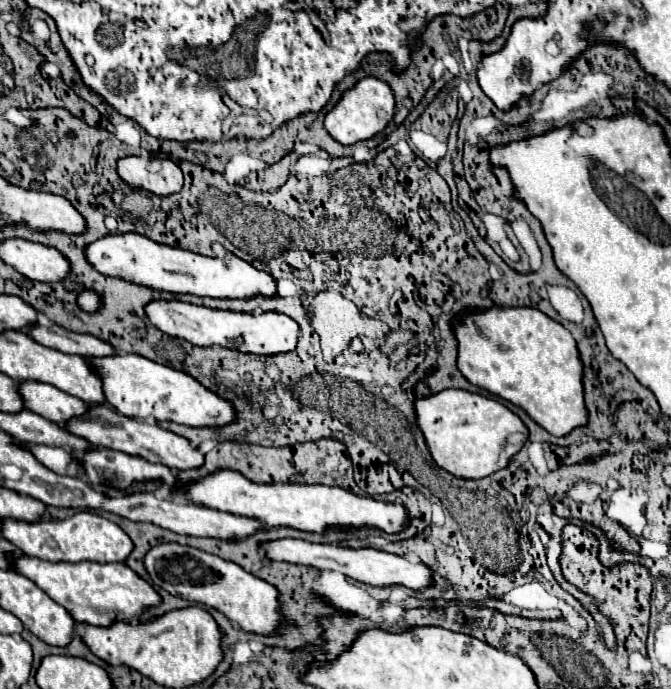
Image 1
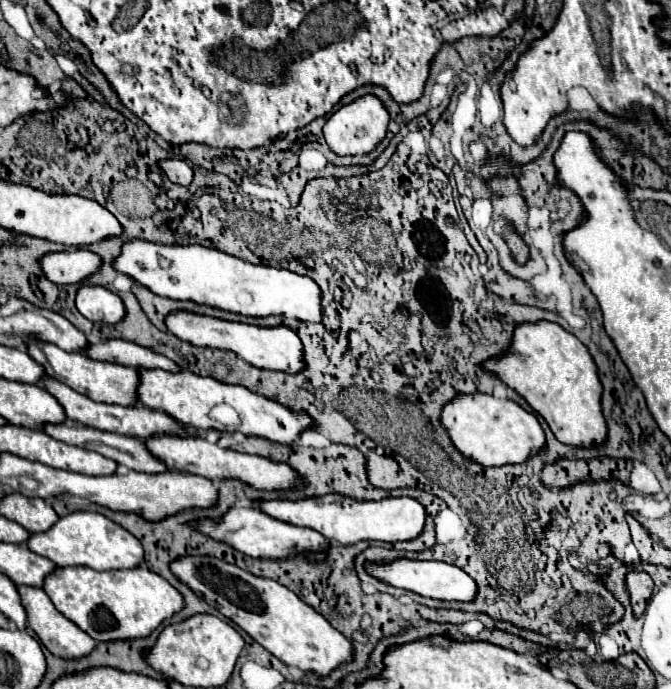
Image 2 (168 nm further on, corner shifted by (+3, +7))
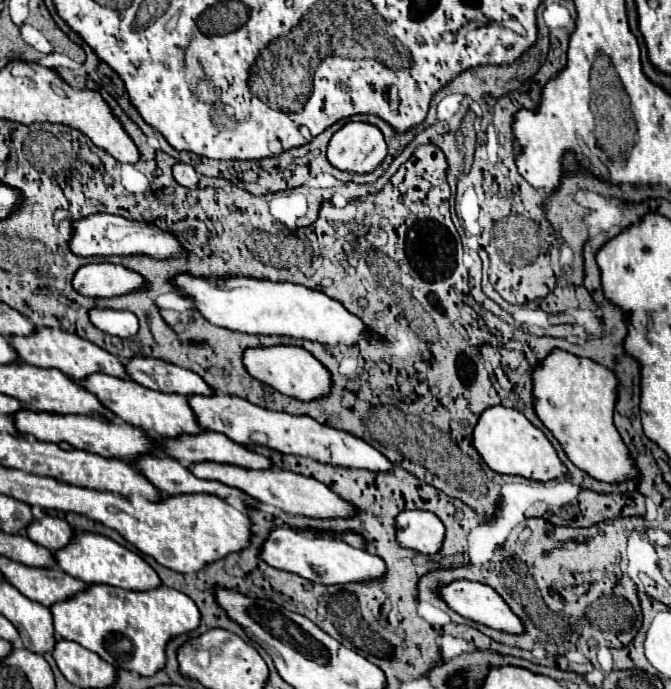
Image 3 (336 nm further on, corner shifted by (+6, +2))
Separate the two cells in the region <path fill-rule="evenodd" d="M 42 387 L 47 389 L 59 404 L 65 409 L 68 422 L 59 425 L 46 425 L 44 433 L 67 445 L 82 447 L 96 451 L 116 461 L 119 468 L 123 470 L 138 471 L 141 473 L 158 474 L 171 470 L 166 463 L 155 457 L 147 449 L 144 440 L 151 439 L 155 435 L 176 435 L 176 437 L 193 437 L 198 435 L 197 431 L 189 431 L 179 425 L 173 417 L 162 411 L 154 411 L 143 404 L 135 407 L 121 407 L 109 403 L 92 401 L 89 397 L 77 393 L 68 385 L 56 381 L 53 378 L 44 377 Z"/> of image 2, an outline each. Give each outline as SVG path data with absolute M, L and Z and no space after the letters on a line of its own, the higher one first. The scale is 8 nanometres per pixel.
M44 377L41 385L63 406L70 422L141 440L151 439L155 435L176 435L176 437L193 437L198 435L197 431L189 433L185 427L179 425L178 421L167 415L167 413L154 411L154 409L149 409L149 407L145 407L143 404L135 407L121 407L121 405L95 402L89 399L89 397L77 393L68 385L48 377Z
M70 421L59 425L46 425L44 433L53 437L53 439L57 439L57 441L67 443L67 445L96 451L97 453L103 455L103 457L116 461L119 468L123 470L132 470L148 474L158 474L171 470L166 463L161 462L161 459L155 457L155 455L147 449L144 440L141 439L127 437L117 433L109 433L107 431L100 431L93 429L93 427L87 427L85 425Z

